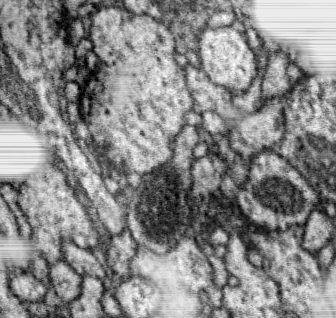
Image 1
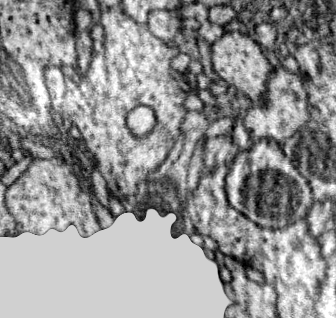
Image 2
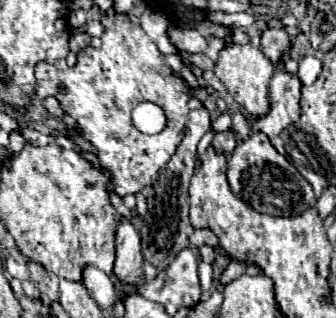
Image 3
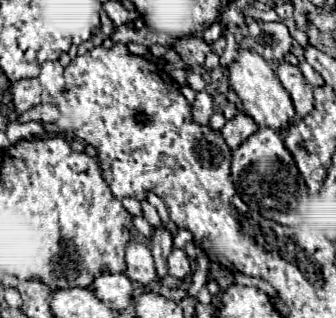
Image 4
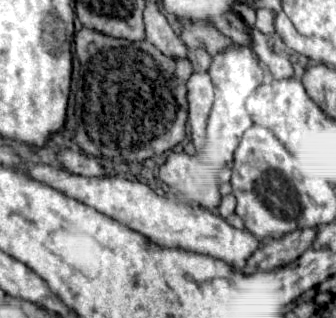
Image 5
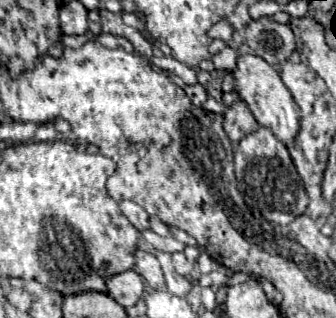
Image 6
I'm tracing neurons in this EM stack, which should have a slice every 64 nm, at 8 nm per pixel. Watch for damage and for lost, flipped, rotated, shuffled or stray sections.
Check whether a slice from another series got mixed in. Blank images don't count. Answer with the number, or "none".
5

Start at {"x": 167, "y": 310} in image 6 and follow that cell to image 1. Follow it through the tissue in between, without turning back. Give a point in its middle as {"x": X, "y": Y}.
{"x": 140, "y": 299}

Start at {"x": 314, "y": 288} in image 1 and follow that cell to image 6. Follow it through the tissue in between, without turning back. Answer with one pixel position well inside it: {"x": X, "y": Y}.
{"x": 177, "y": 161}

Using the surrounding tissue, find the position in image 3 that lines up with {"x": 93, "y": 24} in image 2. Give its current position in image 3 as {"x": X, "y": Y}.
{"x": 85, "y": 25}

